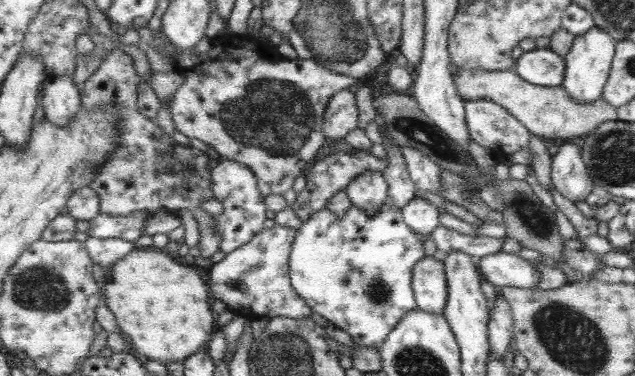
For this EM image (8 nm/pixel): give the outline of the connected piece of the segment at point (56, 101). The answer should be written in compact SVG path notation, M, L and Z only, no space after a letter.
M71 77L47 79L44 84L43 106L47 119L59 127L71 127L71 123L84 110L81 87Z

